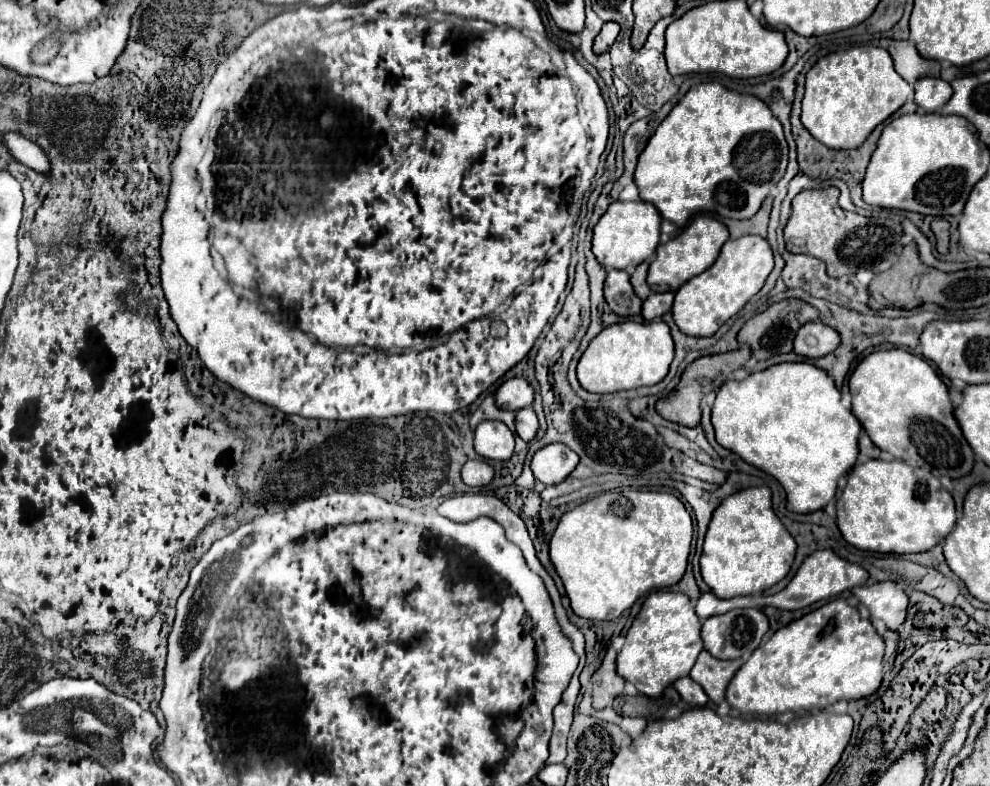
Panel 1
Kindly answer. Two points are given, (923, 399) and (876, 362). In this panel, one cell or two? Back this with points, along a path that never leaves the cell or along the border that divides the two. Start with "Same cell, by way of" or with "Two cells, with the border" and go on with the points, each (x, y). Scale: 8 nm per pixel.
Same cell, by way of (898, 384)

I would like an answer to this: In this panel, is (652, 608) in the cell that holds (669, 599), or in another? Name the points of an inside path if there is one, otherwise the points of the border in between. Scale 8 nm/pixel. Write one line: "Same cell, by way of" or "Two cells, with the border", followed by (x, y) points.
Same cell, by way of (660, 603)

